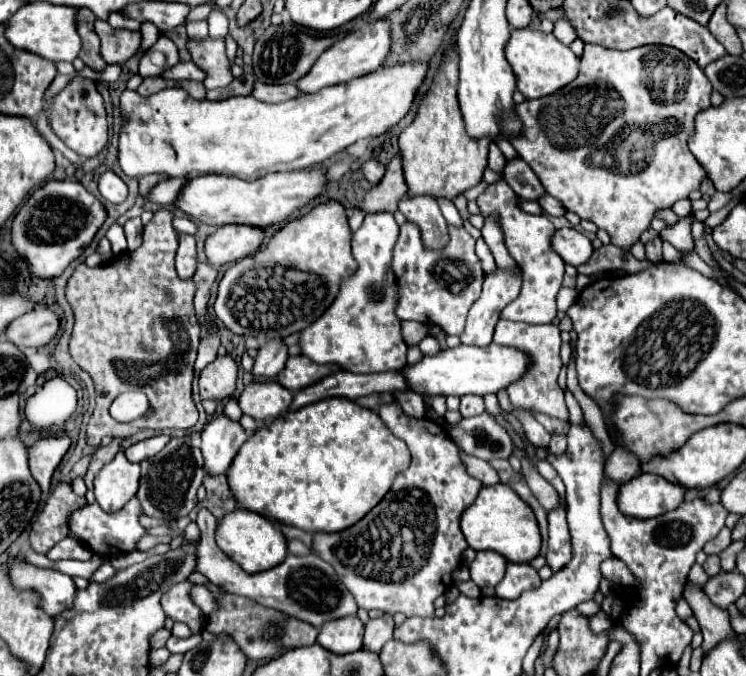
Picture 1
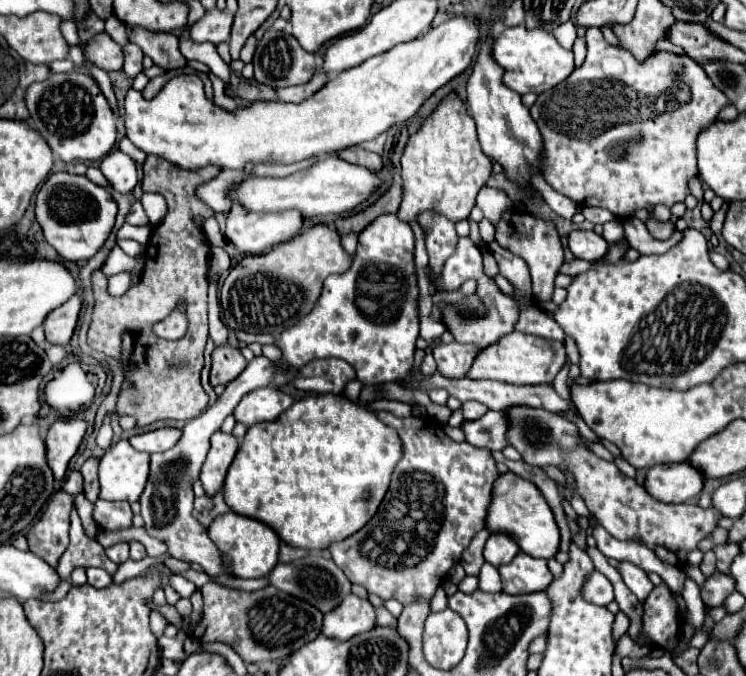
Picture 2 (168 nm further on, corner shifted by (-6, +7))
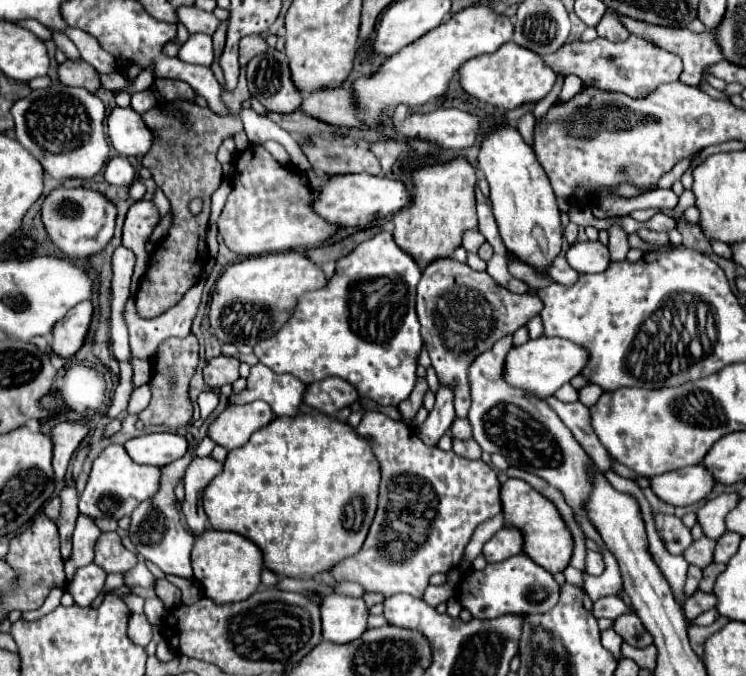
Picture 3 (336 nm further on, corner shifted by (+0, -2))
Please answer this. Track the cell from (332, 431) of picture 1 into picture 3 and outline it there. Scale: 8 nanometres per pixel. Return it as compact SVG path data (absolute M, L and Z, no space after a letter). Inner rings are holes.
M299 414L295 418L275 418L273 422L269 422L269 426L253 432L253 438L249 438L249 442L237 450L231 450L227 454L227 460L223 462L223 472L219 476L215 476L209 486L203 492L203 510L209 518L211 528L217 530L229 530L229 532L237 532L249 540L253 540L253 544L259 546L259 550L263 552L263 564L267 570L275 572L277 576L287 576L287 578L313 578L315 574L321 572L329 572L333 566L337 566L337 562L343 562L345 558L353 556L357 550L361 550L371 520L375 516L377 510L377 490L379 490L379 480L381 480L381 472L379 472L379 462L371 450L371 444L357 436L357 432L347 424L347 422L339 422L331 416L325 414Z

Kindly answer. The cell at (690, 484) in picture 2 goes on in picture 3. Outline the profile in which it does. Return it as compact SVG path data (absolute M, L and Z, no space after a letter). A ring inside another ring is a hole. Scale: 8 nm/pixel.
M687 466L685 470L673 470L669 474L661 474L651 478L653 492L673 506L689 506L707 498L715 486L715 478L709 470L699 466Z

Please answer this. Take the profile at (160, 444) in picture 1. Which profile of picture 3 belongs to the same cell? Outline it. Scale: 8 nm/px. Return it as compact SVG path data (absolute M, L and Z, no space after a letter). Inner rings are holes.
M161 432L161 434L145 434L131 438L125 442L127 454L137 462L137 464L151 464L151 466L167 466L173 460L179 460L187 452L187 440L185 436L171 434L171 432Z

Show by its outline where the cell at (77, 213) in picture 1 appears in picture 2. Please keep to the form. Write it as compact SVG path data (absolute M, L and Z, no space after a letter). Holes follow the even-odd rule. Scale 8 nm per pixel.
M51 173L35 197L35 219L45 241L63 261L91 259L109 237L117 215L117 203L107 189L95 185L85 175Z

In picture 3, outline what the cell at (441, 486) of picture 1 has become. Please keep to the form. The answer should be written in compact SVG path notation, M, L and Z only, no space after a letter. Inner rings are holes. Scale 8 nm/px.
M365 412L355 432L371 442L375 458L381 464L379 508L359 554L337 564L331 570L331 576L337 582L357 582L365 586L367 592L383 592L385 598L399 592L421 598L425 588L429 586L429 576L455 568L463 558L465 546L469 544L475 528L483 520L499 514L499 510L503 508L499 498L501 484L495 470L483 460L467 460L457 456L455 452L443 452L439 448L425 446L411 426L407 426L405 422L395 422L381 412Z

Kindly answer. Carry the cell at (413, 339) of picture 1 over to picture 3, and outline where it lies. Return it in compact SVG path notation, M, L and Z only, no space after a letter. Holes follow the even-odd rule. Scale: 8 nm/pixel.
M417 380L415 388L411 392L411 398L399 404L399 412L401 412L401 416L403 416L405 422L409 422L417 414L417 410L423 406L425 392L427 392L427 382L425 380Z

